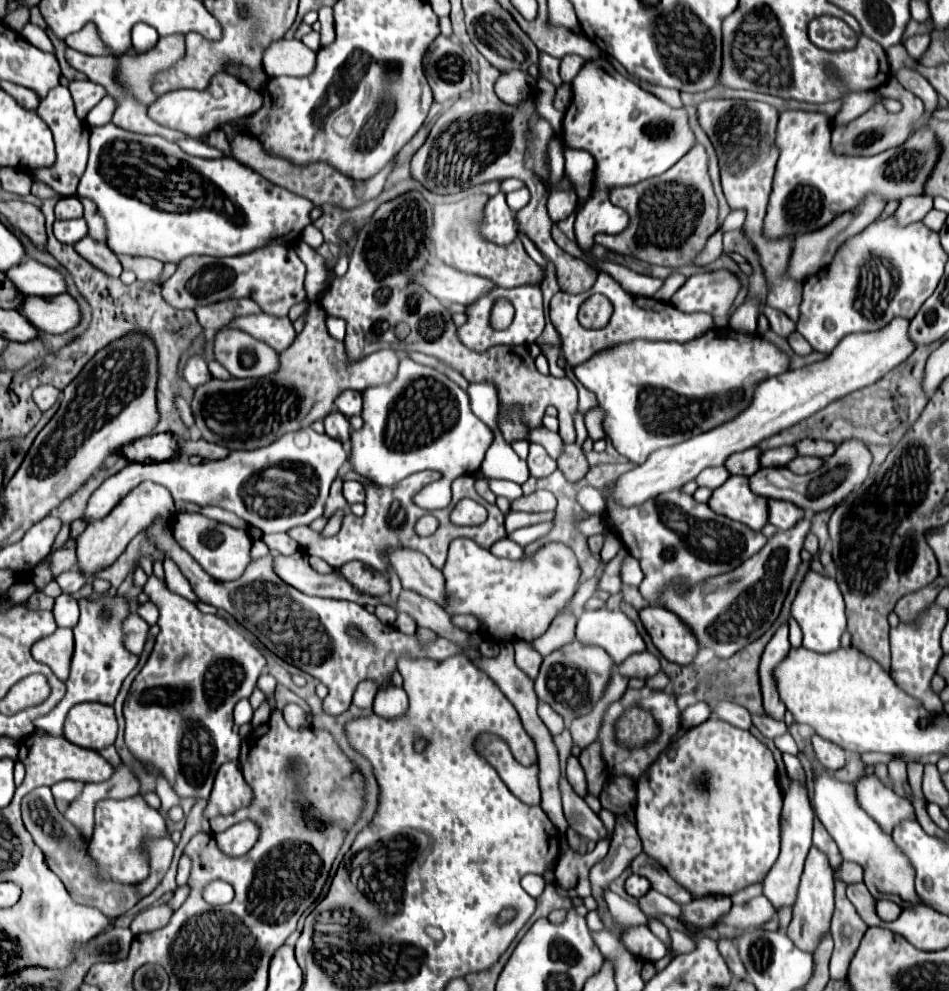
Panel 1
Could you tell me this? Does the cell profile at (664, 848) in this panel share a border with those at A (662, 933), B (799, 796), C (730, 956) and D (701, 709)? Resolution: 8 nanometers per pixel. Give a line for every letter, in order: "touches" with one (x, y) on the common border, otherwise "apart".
A: apart
B: touches (780, 840)
C: apart
D: touches (699, 724)

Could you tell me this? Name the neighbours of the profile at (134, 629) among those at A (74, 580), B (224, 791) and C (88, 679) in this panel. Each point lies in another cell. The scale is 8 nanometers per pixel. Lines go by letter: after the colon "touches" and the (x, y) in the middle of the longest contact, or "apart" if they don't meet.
A: apart
B: apart
C: touches (123, 637)

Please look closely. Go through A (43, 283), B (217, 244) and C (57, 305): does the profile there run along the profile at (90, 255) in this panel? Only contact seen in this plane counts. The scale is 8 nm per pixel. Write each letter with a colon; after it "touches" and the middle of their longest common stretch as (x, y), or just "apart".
A: apart
B: touches (111, 250)
C: apart

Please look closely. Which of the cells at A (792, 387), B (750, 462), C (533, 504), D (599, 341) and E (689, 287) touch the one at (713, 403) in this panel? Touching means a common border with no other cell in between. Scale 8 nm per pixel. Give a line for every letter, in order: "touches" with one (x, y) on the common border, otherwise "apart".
A: touches (717, 425)
B: apart
C: apart
D: touches (645, 340)
E: touches (720, 326)

